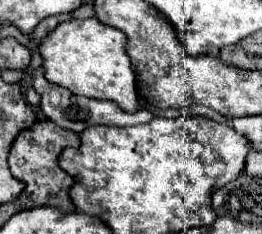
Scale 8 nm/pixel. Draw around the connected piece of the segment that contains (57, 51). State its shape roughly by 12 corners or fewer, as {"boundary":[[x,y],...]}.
{"boundary":[[61,22],[39,46],[45,78],[137,110],[125,34]]}

